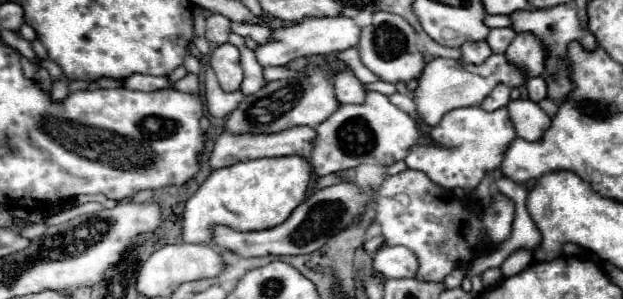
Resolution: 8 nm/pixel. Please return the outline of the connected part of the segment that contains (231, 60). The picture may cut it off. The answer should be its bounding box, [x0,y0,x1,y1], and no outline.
[210,43,242,91]

